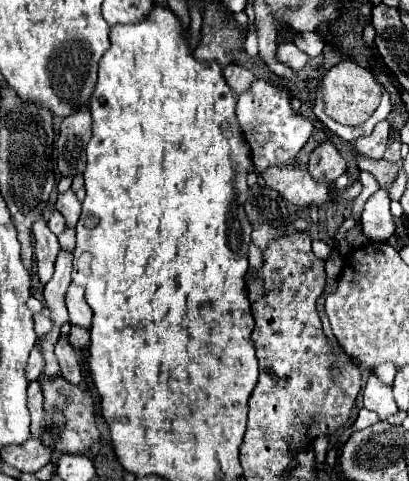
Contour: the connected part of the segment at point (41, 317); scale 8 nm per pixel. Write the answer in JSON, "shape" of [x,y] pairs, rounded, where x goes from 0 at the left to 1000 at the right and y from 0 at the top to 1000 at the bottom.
{"shape":[[[103,649],[103,653],[88,653],[88,657],[83,657],[83,682],[88,682],[93,699],[117,694],[117,686],[122,686],[122,682],[132,682],[132,669],[122,669],[117,649]]]}

